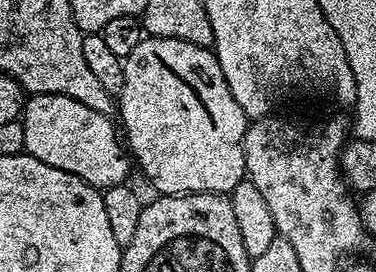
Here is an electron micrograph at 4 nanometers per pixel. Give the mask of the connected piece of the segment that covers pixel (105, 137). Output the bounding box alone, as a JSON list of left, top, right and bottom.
[22,95,130,189]

